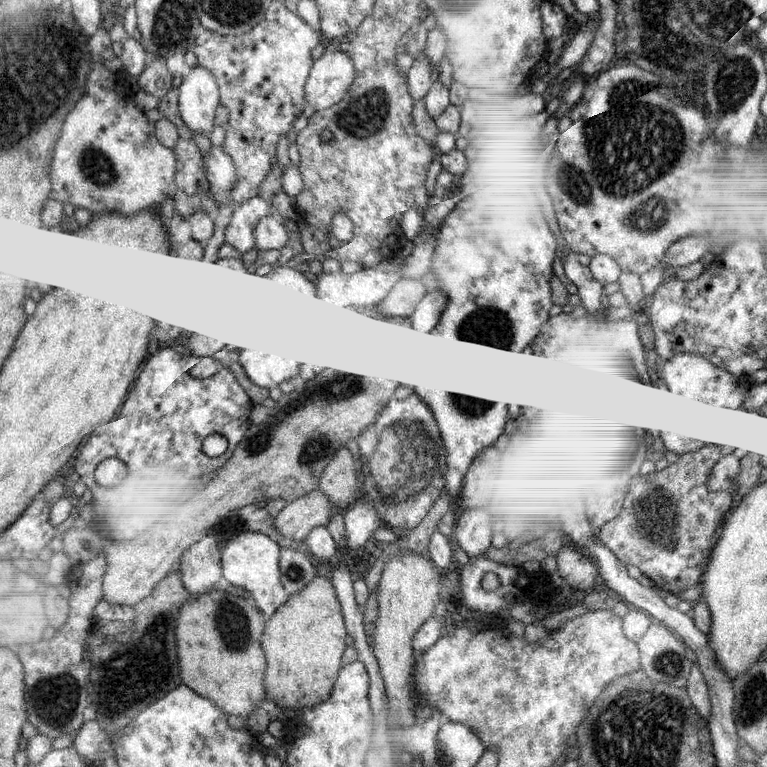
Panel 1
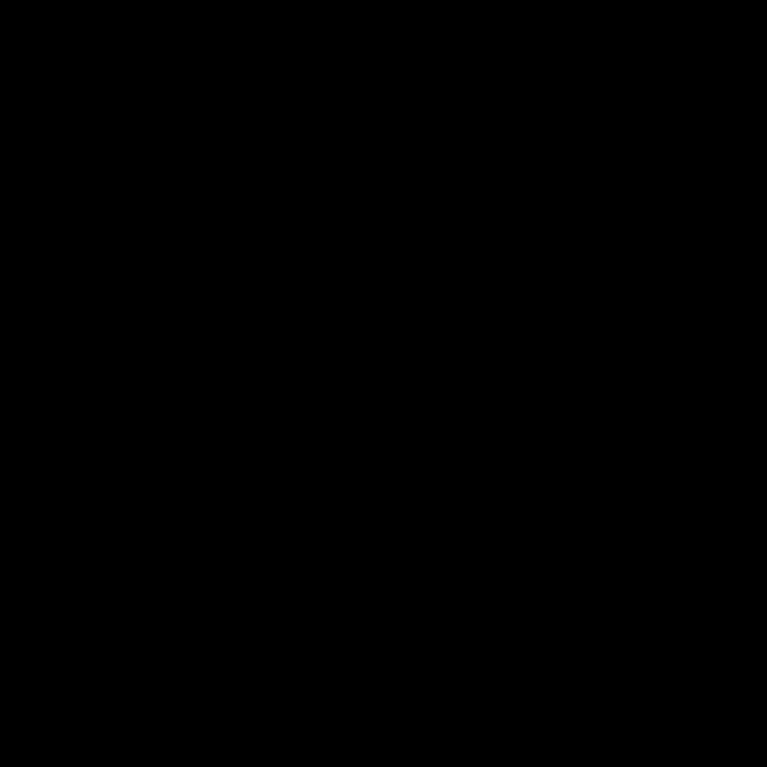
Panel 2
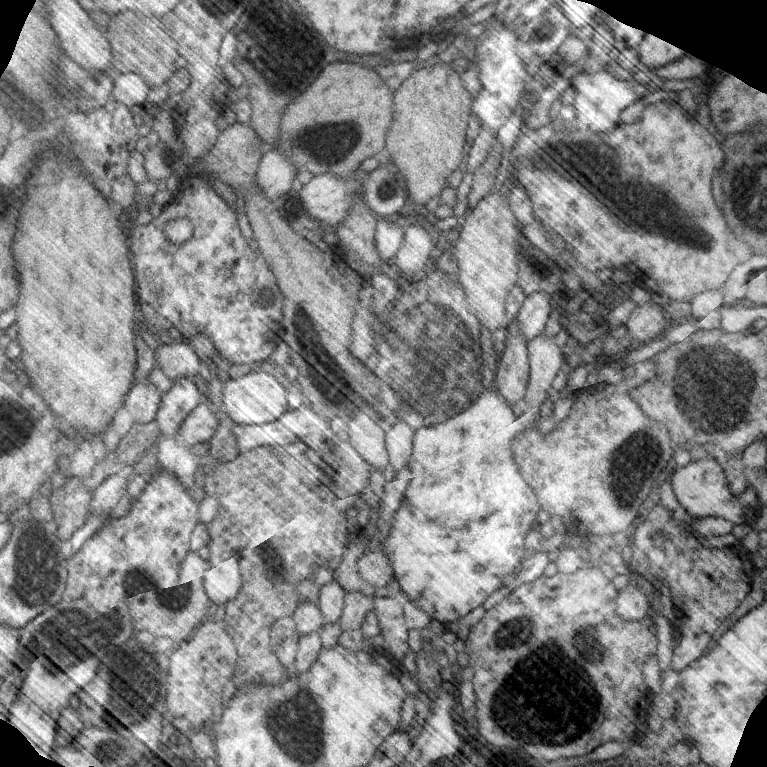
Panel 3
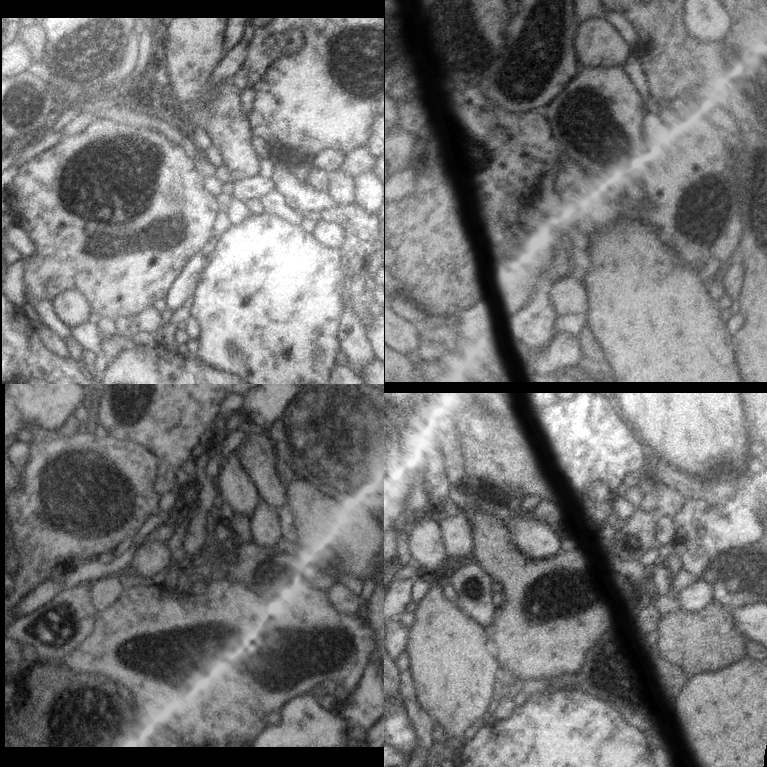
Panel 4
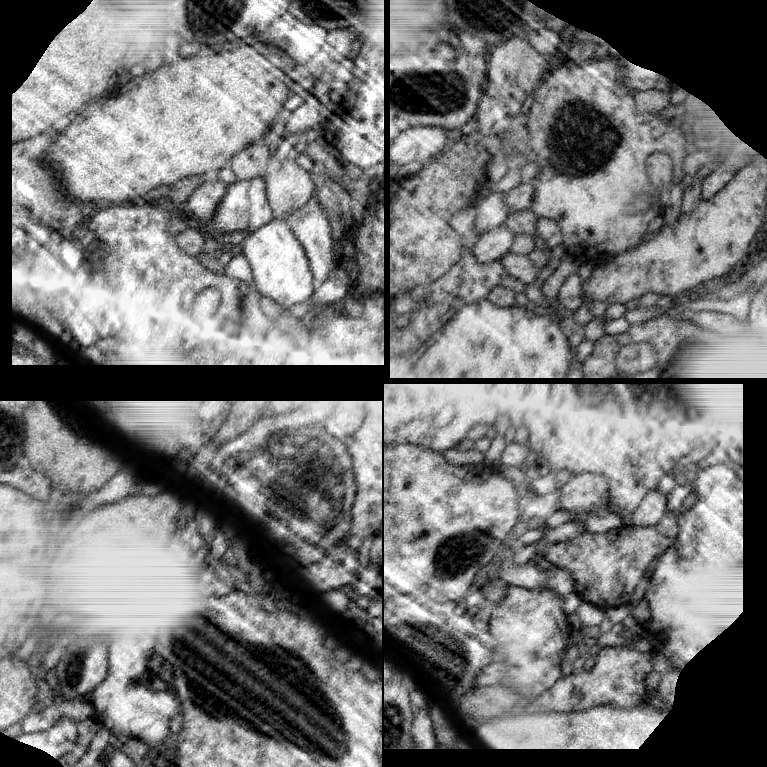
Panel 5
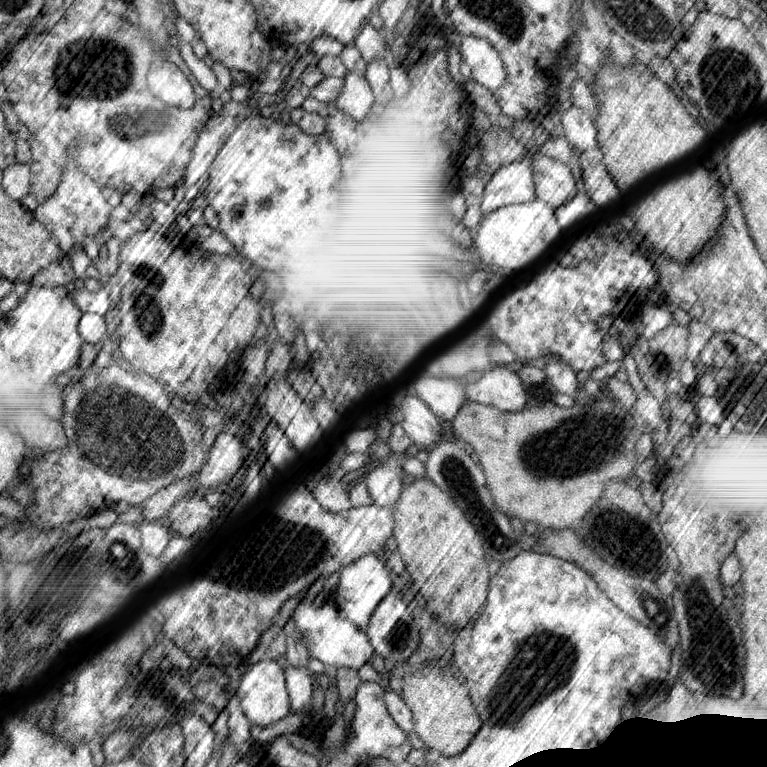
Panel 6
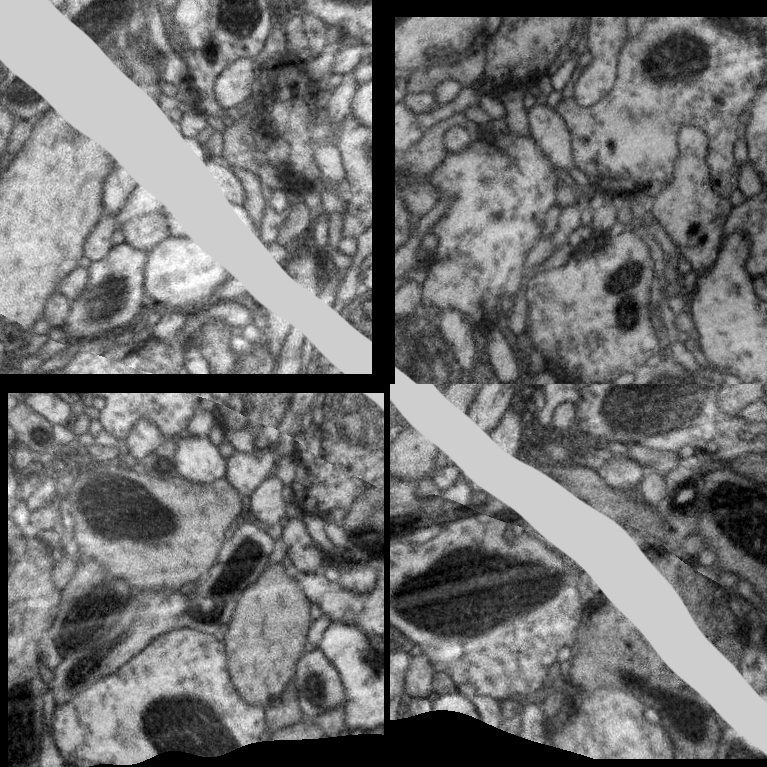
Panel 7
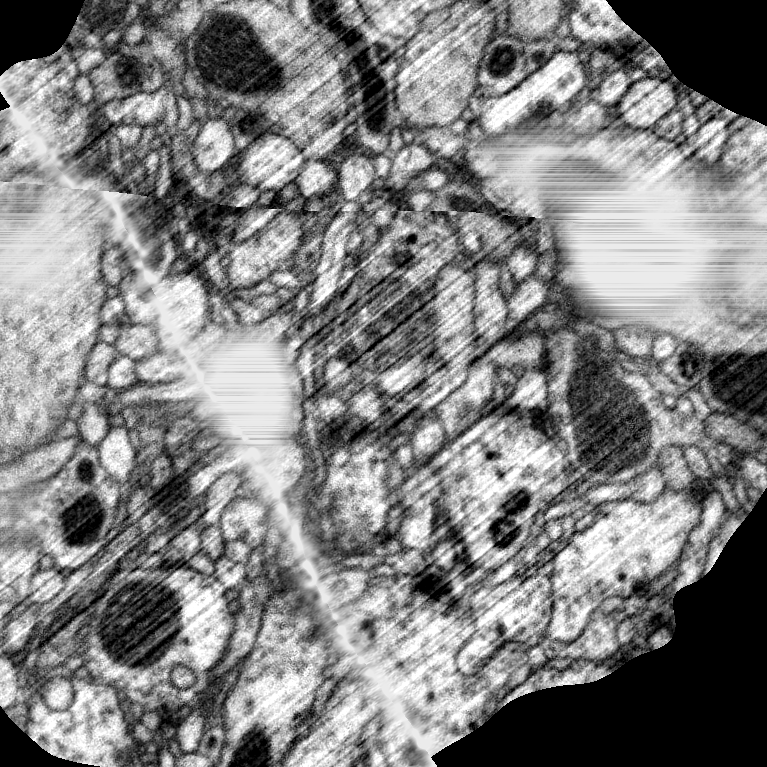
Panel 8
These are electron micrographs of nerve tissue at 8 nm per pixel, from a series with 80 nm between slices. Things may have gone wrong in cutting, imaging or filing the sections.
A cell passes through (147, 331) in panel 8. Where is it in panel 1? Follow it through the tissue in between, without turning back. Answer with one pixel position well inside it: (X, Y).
(270, 233)

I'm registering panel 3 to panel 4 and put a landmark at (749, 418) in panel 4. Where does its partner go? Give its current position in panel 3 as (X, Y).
(23, 233)

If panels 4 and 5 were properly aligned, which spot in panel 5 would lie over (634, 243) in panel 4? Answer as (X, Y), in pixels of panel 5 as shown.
(242, 81)

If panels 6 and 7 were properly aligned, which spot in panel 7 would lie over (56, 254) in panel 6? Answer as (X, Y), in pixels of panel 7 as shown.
(711, 252)

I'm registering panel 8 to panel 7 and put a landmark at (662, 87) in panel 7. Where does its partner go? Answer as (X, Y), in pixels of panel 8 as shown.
(406, 685)

